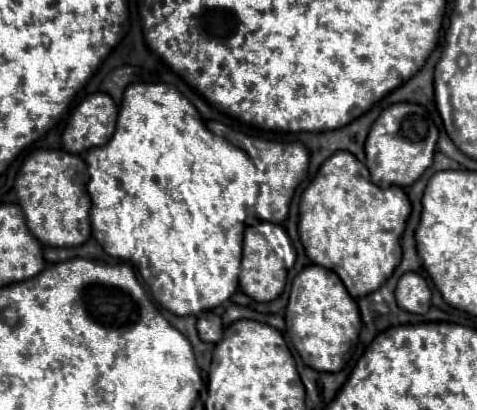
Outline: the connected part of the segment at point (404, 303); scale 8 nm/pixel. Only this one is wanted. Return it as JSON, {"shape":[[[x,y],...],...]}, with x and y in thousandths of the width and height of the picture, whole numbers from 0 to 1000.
{"shape":[[[853,663],[836,678],[828,727],[845,756],[866,766],[895,766],[904,746],[904,707],[891,678],[870,663]]]}

